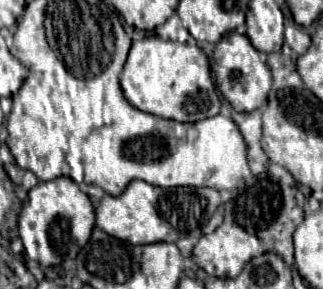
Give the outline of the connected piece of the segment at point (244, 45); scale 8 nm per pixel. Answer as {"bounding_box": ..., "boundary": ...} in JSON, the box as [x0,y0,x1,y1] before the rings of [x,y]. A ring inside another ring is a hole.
{"bounding_box":[213,32,271,112],"boundary":[[[229,32],[225,34],[225,38],[221,38],[213,52],[213,74],[217,88],[237,112],[251,112],[267,102],[267,94],[271,88],[271,70],[259,58],[259,52],[253,48],[245,34]]]}

